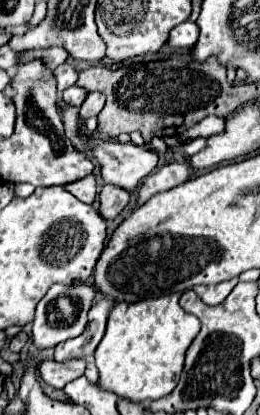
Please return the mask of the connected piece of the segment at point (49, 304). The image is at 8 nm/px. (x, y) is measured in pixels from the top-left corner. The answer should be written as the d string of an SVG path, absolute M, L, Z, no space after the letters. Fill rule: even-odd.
M53 284L37 304L37 312L33 320L33 344L45 350L45 348L57 346L59 342L79 336L87 324L87 312L91 310L95 296L97 296L97 290L91 284L69 284L69 286ZM61 300L67 300L67 310L61 308Z

